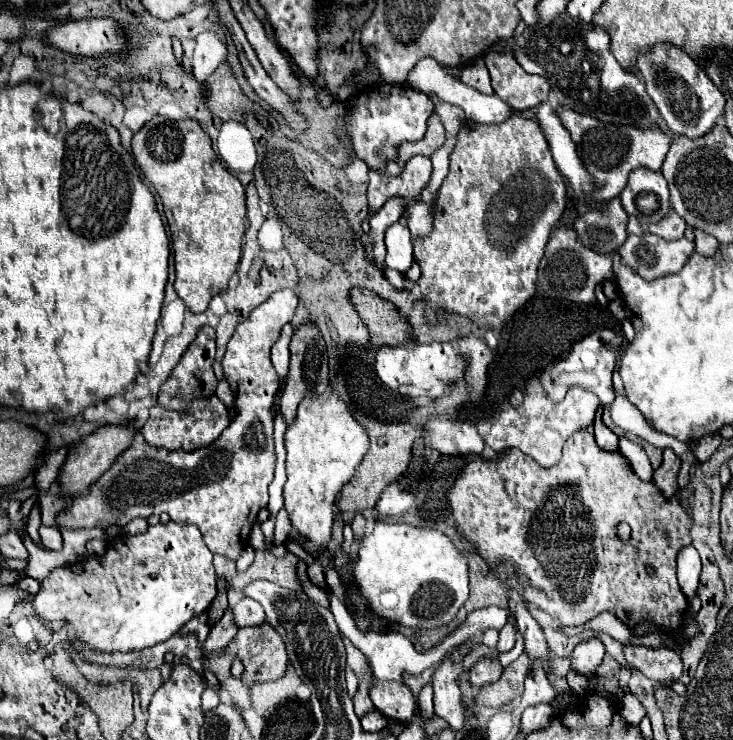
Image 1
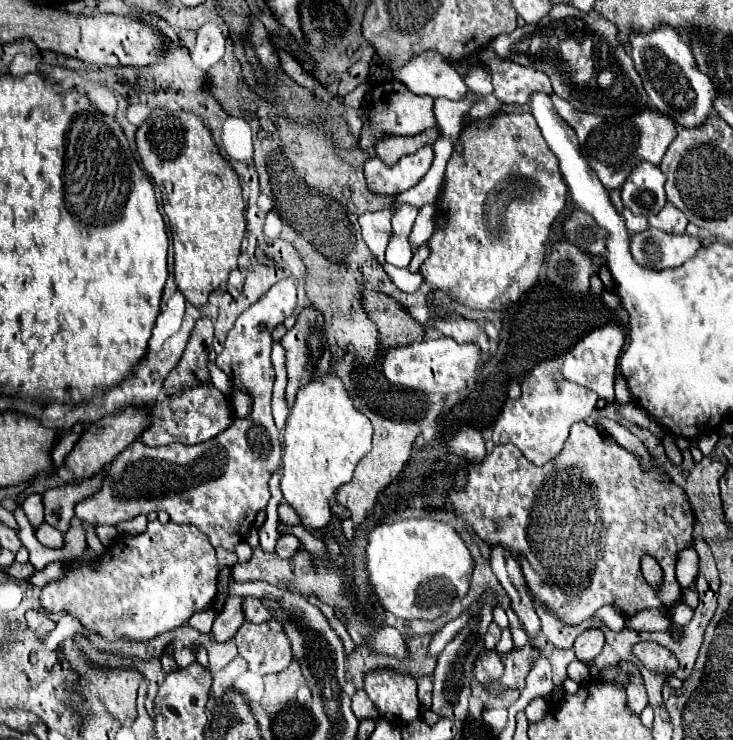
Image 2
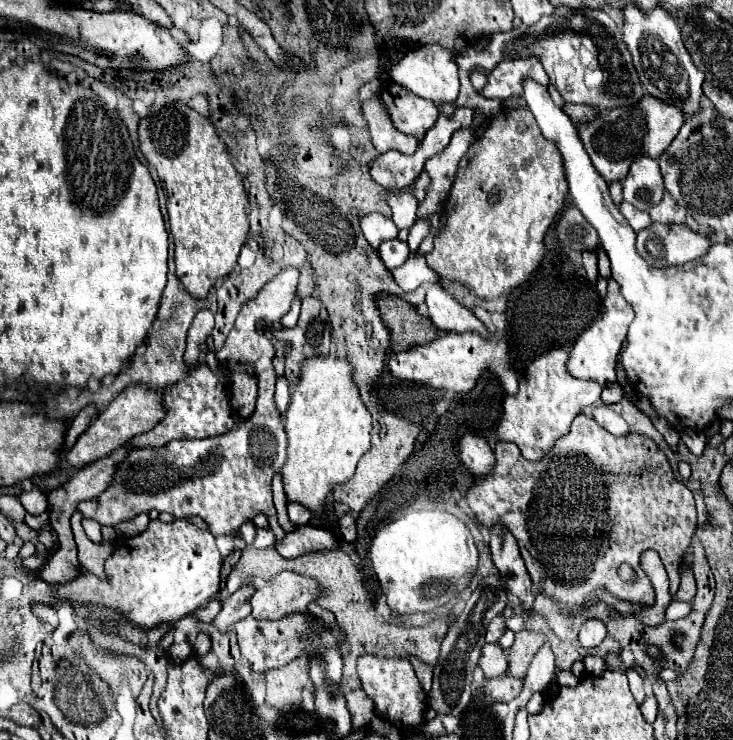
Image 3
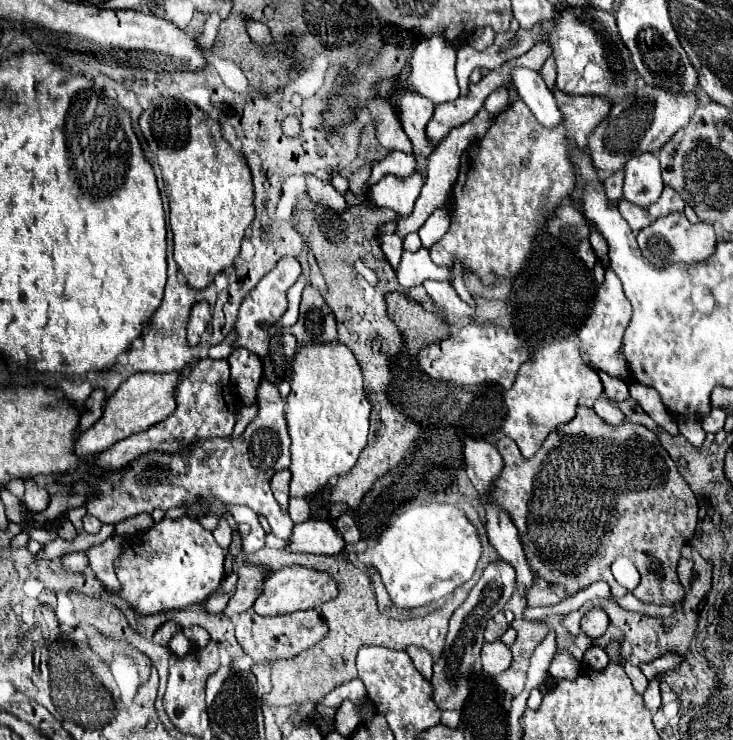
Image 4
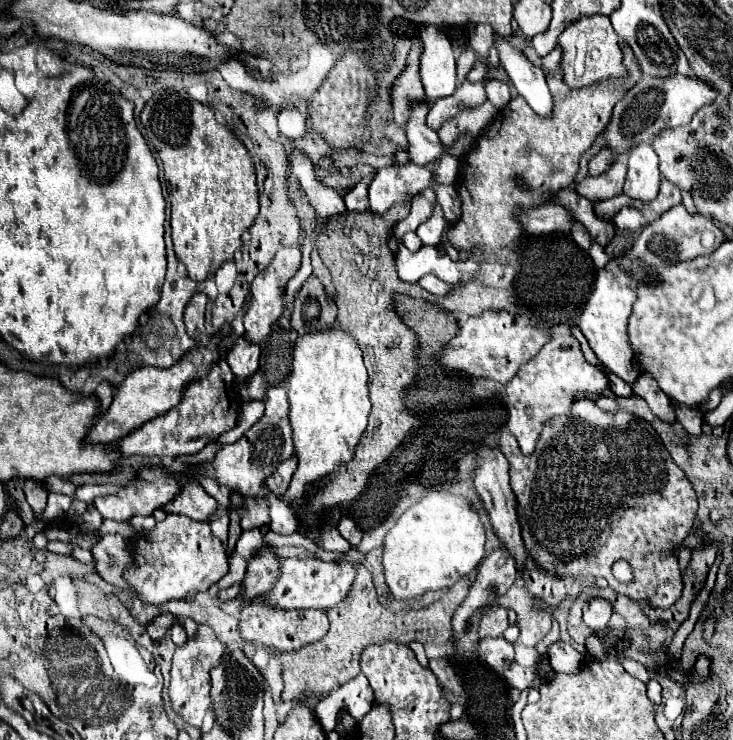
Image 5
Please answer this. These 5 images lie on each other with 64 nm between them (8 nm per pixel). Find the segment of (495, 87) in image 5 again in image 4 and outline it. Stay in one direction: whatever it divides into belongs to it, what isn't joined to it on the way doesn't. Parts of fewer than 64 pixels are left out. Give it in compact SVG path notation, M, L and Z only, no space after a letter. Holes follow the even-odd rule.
M500 88L498 92L494 90L492 94L486 98L484 102L484 107L487 111L490 111L494 116L501 113L508 106L509 102L509 93L508 90L504 90L504 88Z

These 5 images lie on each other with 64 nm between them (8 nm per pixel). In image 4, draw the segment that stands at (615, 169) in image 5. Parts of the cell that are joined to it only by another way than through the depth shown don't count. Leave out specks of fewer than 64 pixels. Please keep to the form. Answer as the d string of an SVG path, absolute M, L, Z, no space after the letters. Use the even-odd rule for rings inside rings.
M618 170L616 174L610 174L608 178L604 178L604 188L607 198L610 202L619 201L623 197L624 172Z

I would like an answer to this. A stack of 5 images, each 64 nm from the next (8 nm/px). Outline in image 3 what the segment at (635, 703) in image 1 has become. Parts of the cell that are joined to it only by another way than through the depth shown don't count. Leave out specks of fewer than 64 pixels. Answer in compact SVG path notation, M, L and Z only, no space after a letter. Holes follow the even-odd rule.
M628 668L628 670L626 670L626 676L628 676L628 680L630 680L632 696L636 698L638 704L642 704L644 698L646 698L646 692L644 692L644 678L636 672L636 668Z

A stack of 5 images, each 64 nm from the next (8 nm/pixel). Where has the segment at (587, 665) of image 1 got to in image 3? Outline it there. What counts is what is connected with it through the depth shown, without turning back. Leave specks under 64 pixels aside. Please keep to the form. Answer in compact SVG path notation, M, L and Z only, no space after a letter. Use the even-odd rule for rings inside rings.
M588 618L582 626L580 626L580 636L578 636L578 640L580 640L580 644L582 644L582 648L594 648L594 646L598 646L602 640L604 640L604 636L606 636L606 626L604 626L604 622L600 620L600 618Z

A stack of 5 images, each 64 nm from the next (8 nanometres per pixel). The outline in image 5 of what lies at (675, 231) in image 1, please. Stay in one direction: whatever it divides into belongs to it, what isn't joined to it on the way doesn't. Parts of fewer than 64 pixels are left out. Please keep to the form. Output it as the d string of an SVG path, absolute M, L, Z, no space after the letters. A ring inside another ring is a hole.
M662 178L660 192L658 192L658 196L656 196L652 202L648 202L648 206L650 206L650 210L654 210L656 214L664 214L664 212L668 212L672 206L676 206L676 204L680 204L680 202L682 202L680 188L674 186L672 182L668 182L666 178Z

